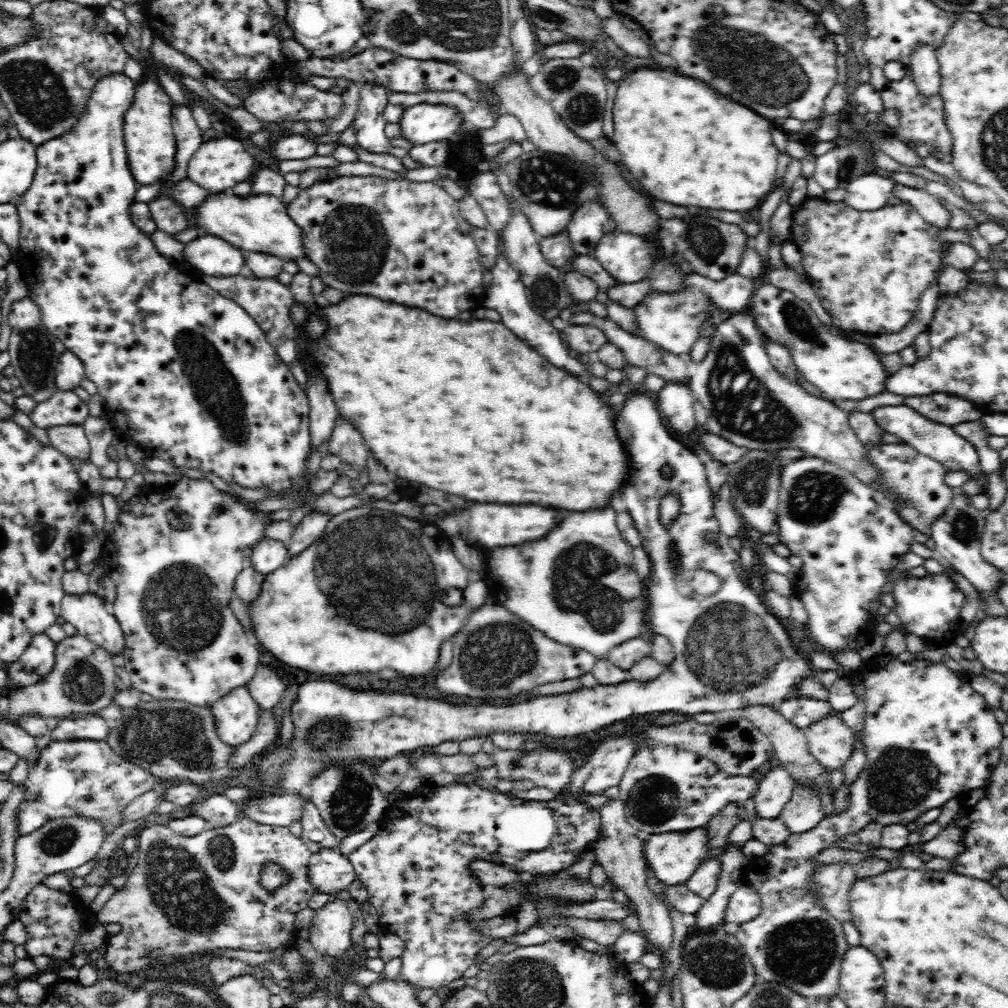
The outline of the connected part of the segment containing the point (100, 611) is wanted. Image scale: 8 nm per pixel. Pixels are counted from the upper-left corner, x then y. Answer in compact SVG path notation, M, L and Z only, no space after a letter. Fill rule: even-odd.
M66 594L62 598L62 618L78 630L78 636L86 636L110 654L124 654L122 628L96 594Z

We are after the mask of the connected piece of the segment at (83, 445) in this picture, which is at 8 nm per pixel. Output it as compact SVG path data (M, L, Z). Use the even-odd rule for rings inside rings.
M54 426L46 428L52 448L68 458L80 458L90 462L90 444L82 426Z

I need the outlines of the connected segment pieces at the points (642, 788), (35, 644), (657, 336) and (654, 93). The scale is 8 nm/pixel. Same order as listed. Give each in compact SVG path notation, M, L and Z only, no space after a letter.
M654 744L634 752L634 758L626 766L626 772L618 784L618 800L624 804L626 820L644 836L664 832L690 832L710 824L714 816L732 802L744 802L754 796L760 782L752 776L730 776L720 770L716 762L688 752L684 748Z
M46 634L34 636L26 652L20 656L16 664L10 666L10 684L12 688L24 688L40 682L44 674L48 674L56 660L56 642L52 642Z
M688 274L682 280L682 288L676 292L652 290L636 308L636 322L642 330L642 338L656 344L664 352L688 358L688 352L696 344L702 332L702 324L712 316L714 310L720 312L748 312L754 296L754 282L736 274L726 276L726 280L712 280L702 274Z
M638 68L628 72L624 78L618 84L612 106L612 142L618 148L622 162L654 198L676 206L736 210L742 214L762 202L762 198L770 192L772 182L776 180L778 168L778 150L772 142L774 122L766 122L750 108L716 94L710 86L694 78L676 76L674 70Z

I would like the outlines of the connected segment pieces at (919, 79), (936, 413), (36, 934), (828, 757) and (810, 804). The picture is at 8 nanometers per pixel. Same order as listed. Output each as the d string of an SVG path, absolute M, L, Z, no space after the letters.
M926 44L916 50L912 58L912 76L916 80L916 88L924 98L932 98L940 94L942 76L940 76L940 64L934 48L928 48Z
M932 392L928 396L910 396L904 400L904 406L916 410L922 418L928 418L930 422L936 424L944 424L948 428L984 416L972 402L962 400L954 394L940 394L940 392Z
M38 884L28 898L22 902L22 912L20 912L20 922L26 924L28 928L28 940L24 944L24 950L28 954L28 960L34 960L38 956L50 956L50 958L62 958L62 960L72 960L72 948L74 940L78 938L80 932L84 932L84 922L82 922L82 912L80 912L80 902L70 896L56 892L48 888L46 884Z
M828 712L824 718L802 728L812 756L828 770L844 766L854 750L854 730L840 718L842 712Z
M796 786L790 802L784 806L780 820L790 834L804 834L816 828L828 814L824 814L818 794L808 786Z

